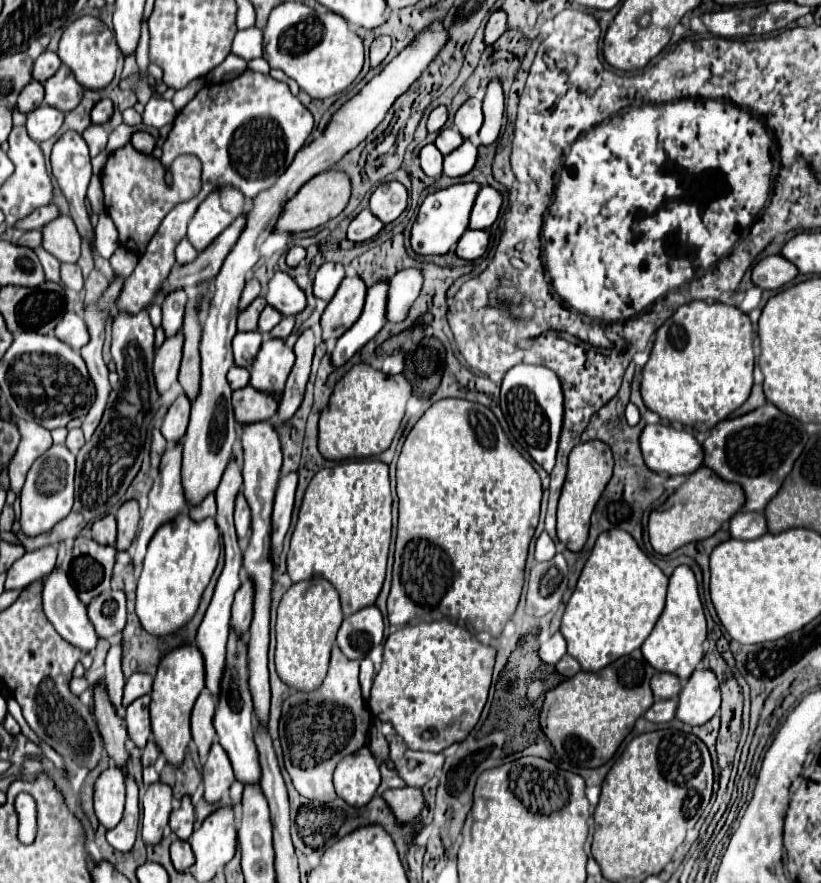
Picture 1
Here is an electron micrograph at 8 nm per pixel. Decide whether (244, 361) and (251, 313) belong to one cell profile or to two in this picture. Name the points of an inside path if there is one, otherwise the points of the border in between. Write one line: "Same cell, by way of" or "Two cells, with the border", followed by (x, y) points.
Two cells, with the border (238, 331), (250, 332), (251, 330), (257, 330)

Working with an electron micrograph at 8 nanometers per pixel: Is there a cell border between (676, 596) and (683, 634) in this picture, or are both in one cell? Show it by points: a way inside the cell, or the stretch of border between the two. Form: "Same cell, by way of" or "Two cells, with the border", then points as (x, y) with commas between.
Same cell, by way of (684, 613)

